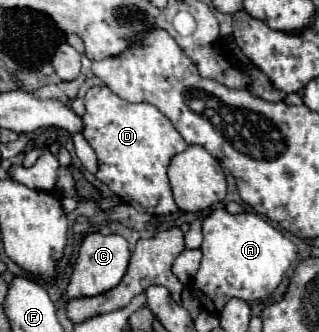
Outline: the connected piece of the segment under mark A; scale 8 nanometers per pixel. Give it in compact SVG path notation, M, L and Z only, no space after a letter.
M214 209L202 221L202 233L202 261L192 291L210 313L222 311L232 297L248 303L268 297L298 257L296 245L256 213L230 215L226 209Z

